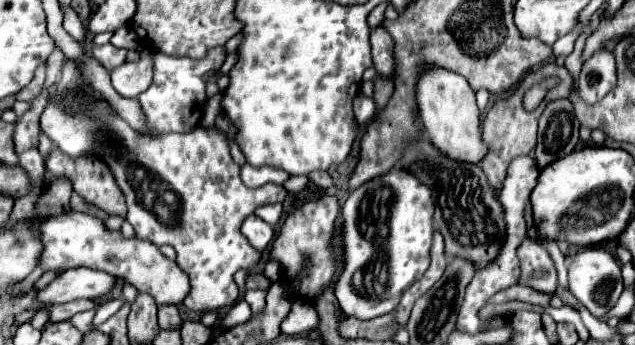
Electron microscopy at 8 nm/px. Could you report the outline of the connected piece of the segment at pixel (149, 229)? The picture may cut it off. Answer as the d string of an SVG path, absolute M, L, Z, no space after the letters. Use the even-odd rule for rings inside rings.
M65 60L63 76L55 84L55 96L41 114L41 130L67 156L77 158L81 154L95 154L109 164L129 208L127 222L135 228L137 238L157 246L171 244L175 248L177 264L191 280L191 292L183 302L189 310L209 312L237 302L239 290L233 280L235 272L249 272L261 258L261 252L251 248L249 240L241 234L241 224L259 206L283 202L287 192L279 184L247 188L239 178L239 166L229 156L229 144L223 132L199 126L185 134L141 138L111 104L91 88L89 80L81 76L75 60ZM121 156L131 156L131 164L121 162ZM159 180L171 186L181 200L181 210L171 224L161 222L143 204L147 186L153 186Z

